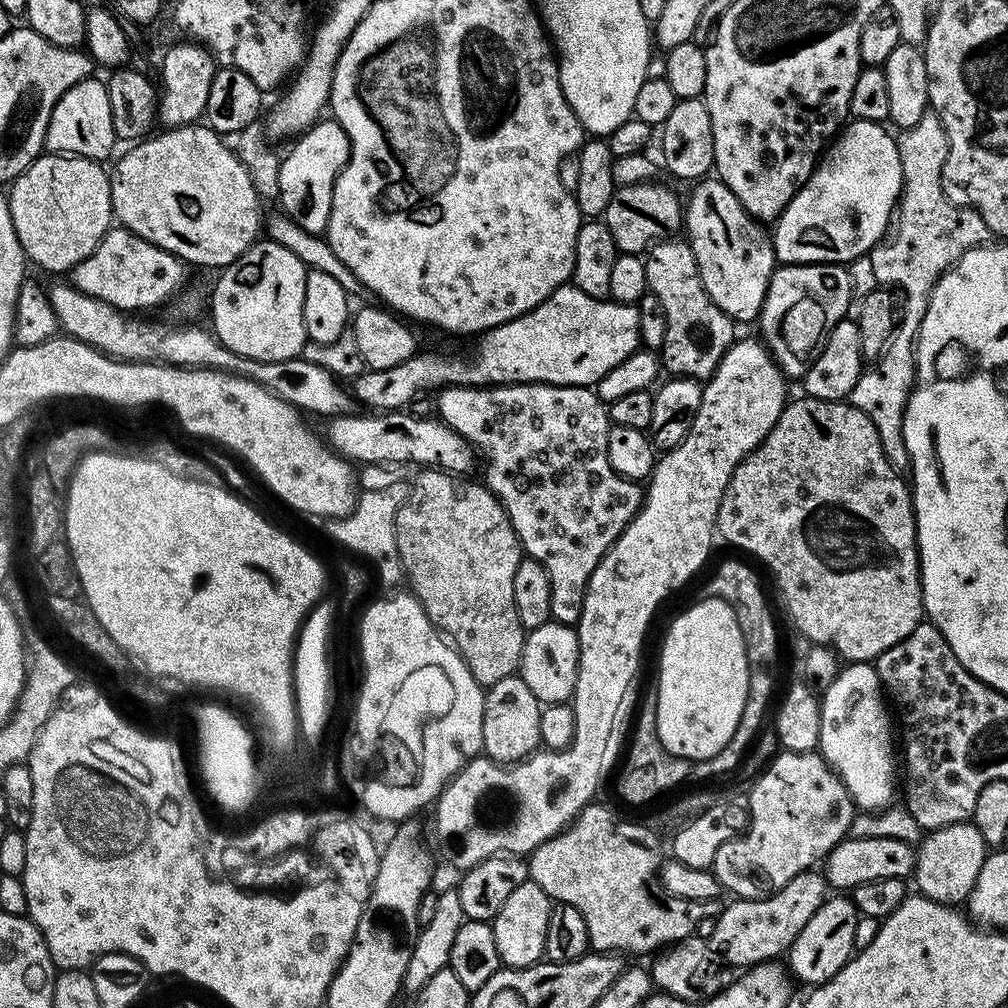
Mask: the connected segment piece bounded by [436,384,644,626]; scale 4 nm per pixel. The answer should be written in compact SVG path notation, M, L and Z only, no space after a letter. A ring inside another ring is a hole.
M502 384L499 386L449 386L439 393L436 408L439 419L456 431L462 439L472 446L478 453L479 459L488 460L484 468L483 483L497 498L500 505L506 510L514 528L514 534L520 540L523 555L529 560L537 560L549 576L550 612L551 619L557 624L576 626L580 623L580 611L584 605L584 591L588 588L590 578L602 562L602 558L610 550L610 546L626 530L626 526L636 516L636 511L644 502L644 492L641 485L635 480L628 480L619 476L610 466L610 458L606 454L606 442L610 421L608 409L597 393L588 386L575 384Z

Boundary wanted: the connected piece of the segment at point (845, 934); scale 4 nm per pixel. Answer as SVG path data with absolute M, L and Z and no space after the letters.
M829 895L824 905L812 915L810 922L802 926L798 938L786 953L786 964L791 975L807 986L824 984L834 978L834 974L838 974L838 970L842 970L842 966L846 966L854 955L855 927L859 920L856 907L847 895Z

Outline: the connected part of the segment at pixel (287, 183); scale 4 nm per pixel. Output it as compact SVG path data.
M321 118L311 128L299 133L296 145L282 156L278 174L278 204L282 212L310 235L327 233L332 209L334 182L343 170L352 147L342 126L331 118Z

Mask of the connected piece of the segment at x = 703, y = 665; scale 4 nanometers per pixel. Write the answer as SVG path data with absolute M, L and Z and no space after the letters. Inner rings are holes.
M711 598L703 599L698 601L693 608L686 609L669 626L668 637L664 640L664 649L660 652L660 689L654 693L656 702L656 729L658 730L658 738L662 742L662 746L666 746L666 750L670 750L670 754L681 756L682 759L693 762L705 760L714 754L718 754L718 750L722 750L726 746L726 742L730 742L730 738L738 726L738 718L742 718L742 706L746 706L746 698L748 697L748 663L746 662L746 650L742 642L742 630L738 630L738 622L726 602Z

